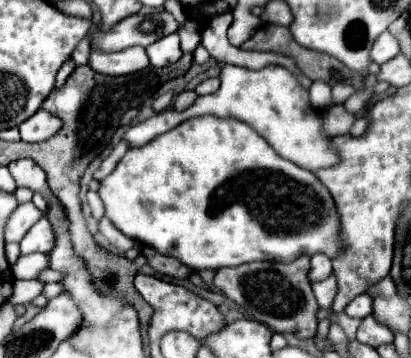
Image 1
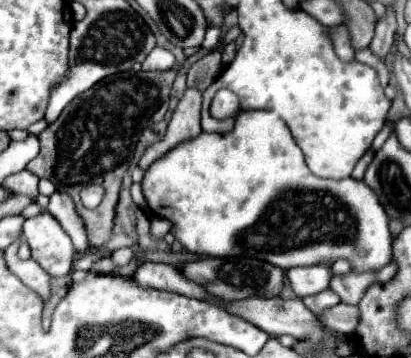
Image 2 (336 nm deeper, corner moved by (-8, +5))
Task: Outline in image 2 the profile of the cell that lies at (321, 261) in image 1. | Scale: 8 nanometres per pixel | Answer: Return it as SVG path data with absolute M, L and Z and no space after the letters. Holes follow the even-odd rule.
M326 265L294 267L294 269L286 271L286 277L288 277L290 287L296 293L296 297L304 299L308 295L316 295L316 293L328 289L332 271Z

